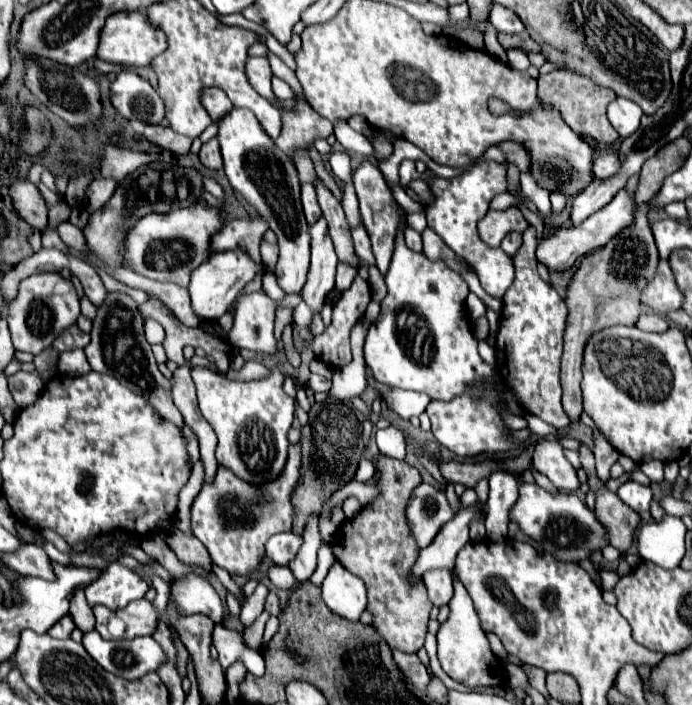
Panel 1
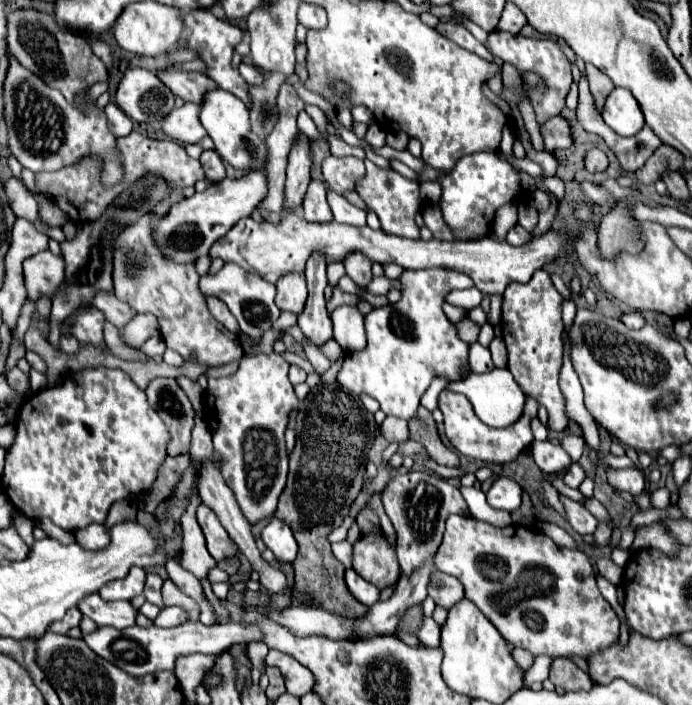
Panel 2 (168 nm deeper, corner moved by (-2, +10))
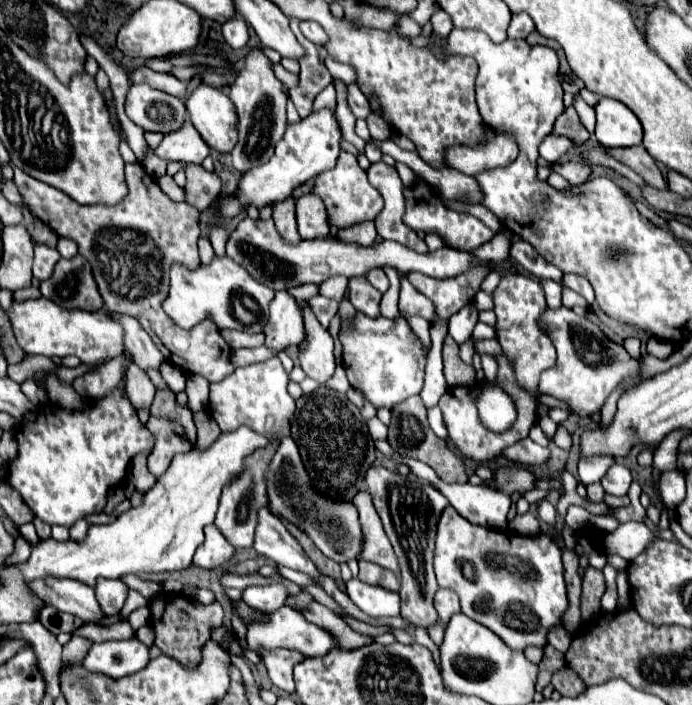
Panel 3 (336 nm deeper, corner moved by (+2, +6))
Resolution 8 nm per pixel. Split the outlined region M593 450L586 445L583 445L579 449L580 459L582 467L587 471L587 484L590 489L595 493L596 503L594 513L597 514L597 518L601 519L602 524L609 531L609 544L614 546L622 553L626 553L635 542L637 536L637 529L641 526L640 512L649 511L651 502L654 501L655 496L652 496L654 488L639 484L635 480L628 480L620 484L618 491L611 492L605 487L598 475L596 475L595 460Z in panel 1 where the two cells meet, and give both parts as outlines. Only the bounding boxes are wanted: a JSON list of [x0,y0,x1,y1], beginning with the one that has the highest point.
[[579,445,641,553],[615,479,655,513]]

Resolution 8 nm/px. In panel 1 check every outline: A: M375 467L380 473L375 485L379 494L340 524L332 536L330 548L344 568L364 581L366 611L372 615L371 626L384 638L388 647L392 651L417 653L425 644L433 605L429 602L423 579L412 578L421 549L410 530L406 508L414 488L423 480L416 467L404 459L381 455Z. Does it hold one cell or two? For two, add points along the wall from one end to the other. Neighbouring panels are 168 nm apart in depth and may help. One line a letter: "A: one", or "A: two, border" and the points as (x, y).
A: one

